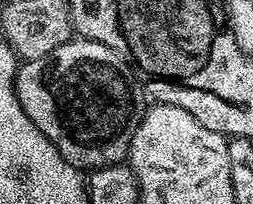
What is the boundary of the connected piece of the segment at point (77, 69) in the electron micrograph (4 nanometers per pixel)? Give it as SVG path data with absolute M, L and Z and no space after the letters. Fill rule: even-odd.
M79 36L73 37L71 41L62 44L54 49L49 55L42 56L41 59L30 59L25 61L16 72L16 95L22 104L22 108L26 112L26 116L30 116L30 120L34 120L36 127L48 137L48 139L58 148L58 152L63 158L70 163L76 170L81 172L91 172L101 170L103 166L119 166L127 159L128 146L132 142L134 132L138 128L138 124L144 118L146 113L145 107L140 107L136 103L136 98L132 95L130 87L124 83L124 70L126 71L126 63L122 56L118 56L118 52L114 52L114 48L106 48L106 44L95 42L89 38Z

